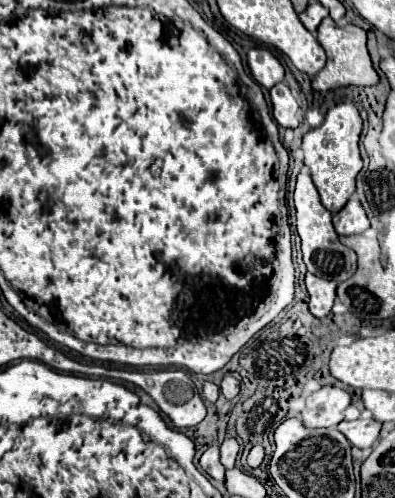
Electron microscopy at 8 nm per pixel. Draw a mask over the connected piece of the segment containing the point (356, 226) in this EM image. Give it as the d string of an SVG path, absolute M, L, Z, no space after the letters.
M350 198L346 202L346 206L338 214L332 216L332 224L334 224L338 236L350 236L350 234L362 234L370 226L370 220L368 220L360 200Z

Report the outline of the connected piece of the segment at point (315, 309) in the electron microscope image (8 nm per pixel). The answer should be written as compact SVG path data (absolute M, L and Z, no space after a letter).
M306 274L306 288L310 294L310 300L308 300L310 314L316 318L328 316L336 300L336 282L318 278L314 274Z

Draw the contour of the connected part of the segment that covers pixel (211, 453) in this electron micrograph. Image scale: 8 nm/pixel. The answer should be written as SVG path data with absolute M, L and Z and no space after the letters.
M218 444L210 446L202 456L200 456L200 468L210 474L214 480L224 482L224 466L220 464L220 452L218 452Z

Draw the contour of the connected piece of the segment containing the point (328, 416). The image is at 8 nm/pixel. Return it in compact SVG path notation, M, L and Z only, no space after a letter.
M322 386L306 398L302 422L306 428L338 426L344 420L344 410L350 404L350 394L336 386Z

